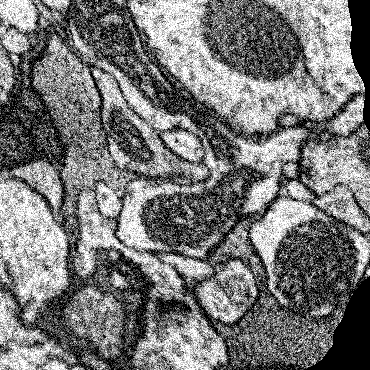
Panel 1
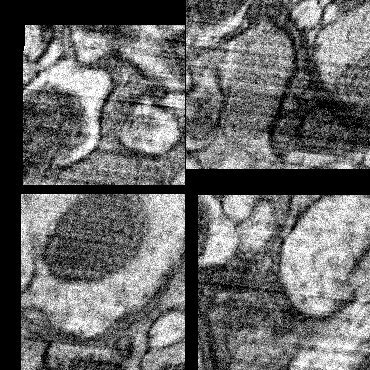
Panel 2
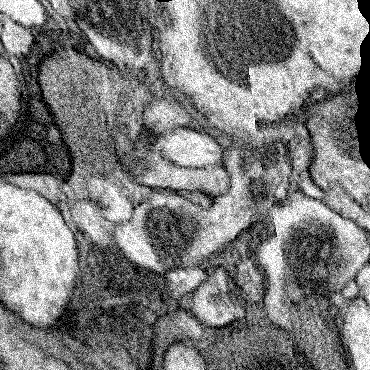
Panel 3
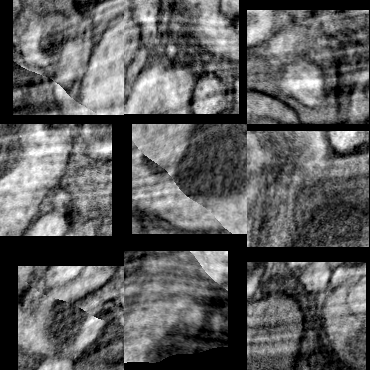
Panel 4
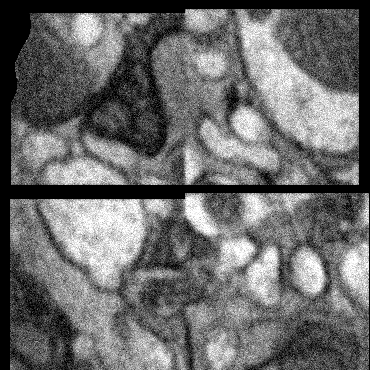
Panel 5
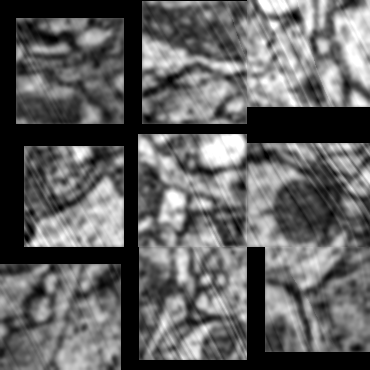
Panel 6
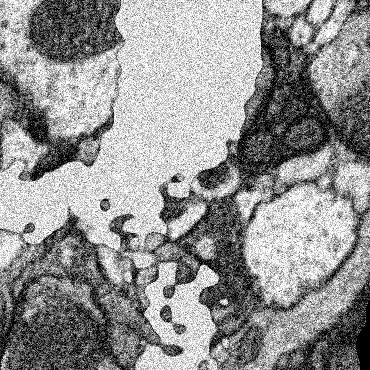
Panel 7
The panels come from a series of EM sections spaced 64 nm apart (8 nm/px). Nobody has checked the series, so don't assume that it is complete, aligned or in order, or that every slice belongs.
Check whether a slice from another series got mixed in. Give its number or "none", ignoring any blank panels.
6

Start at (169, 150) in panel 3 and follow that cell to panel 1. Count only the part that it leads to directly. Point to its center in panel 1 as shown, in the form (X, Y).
(184, 144)

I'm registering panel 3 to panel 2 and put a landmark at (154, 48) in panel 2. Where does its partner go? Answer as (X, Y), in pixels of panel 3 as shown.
(215, 226)

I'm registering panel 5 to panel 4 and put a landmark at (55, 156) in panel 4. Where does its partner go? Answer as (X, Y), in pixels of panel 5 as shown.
(253, 43)

